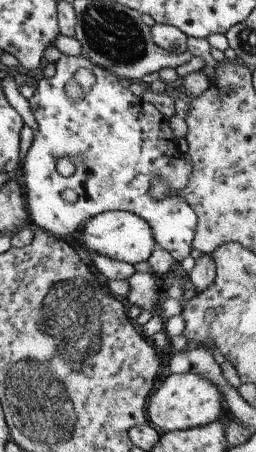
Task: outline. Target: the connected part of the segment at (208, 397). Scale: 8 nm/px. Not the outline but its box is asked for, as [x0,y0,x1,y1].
[147,373,225,435]

